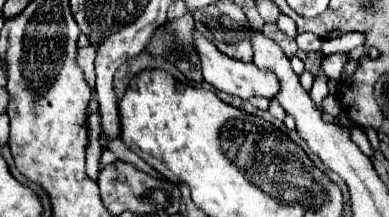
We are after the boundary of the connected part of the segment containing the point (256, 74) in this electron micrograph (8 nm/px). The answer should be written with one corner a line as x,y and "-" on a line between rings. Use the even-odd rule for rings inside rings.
194,30
194,42
196,42
198,54
200,54
200,60
202,60
204,80
208,84
212,84
214,88
218,88
218,90
222,90
226,94
238,96
242,100
248,100
252,96
274,98
274,94
278,94
280,82
278,82
278,78
276,78
276,74
272,70
262,70
262,68
258,68
254,64
246,64
246,62
238,62
234,58
228,58
226,54
218,52
216,46
212,42
208,42
202,34
198,34
198,30

